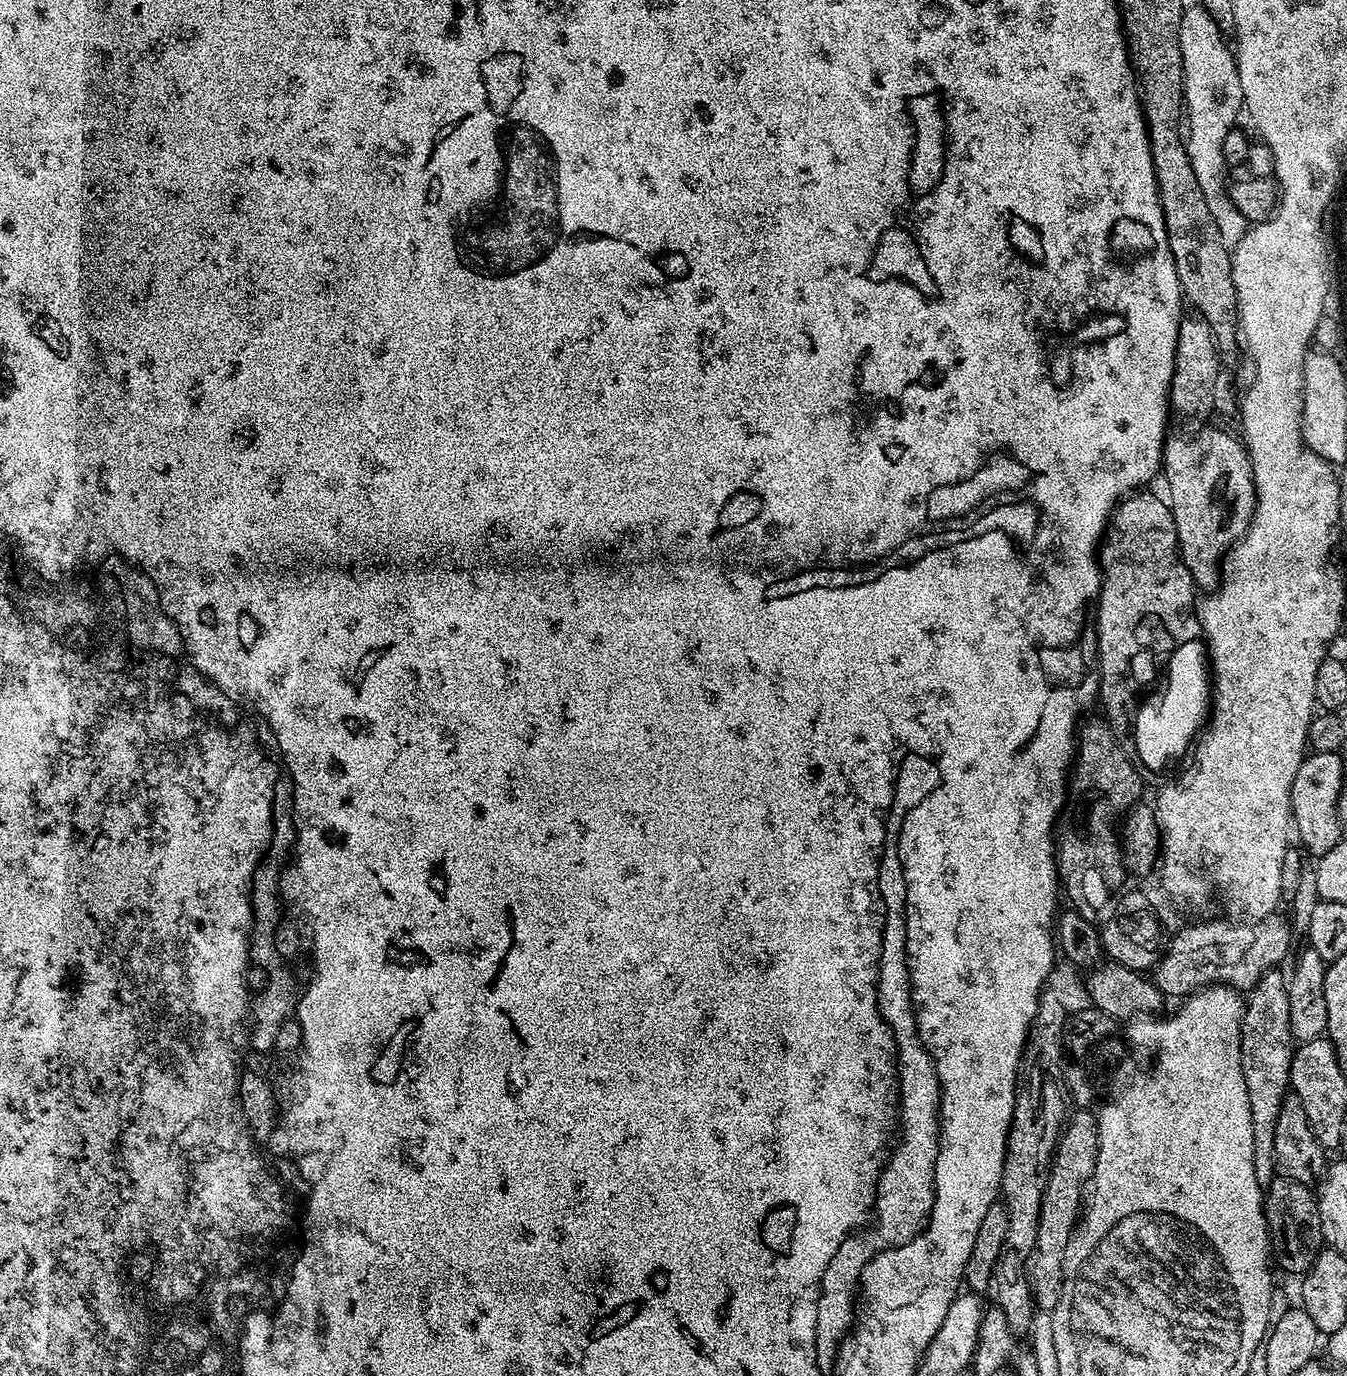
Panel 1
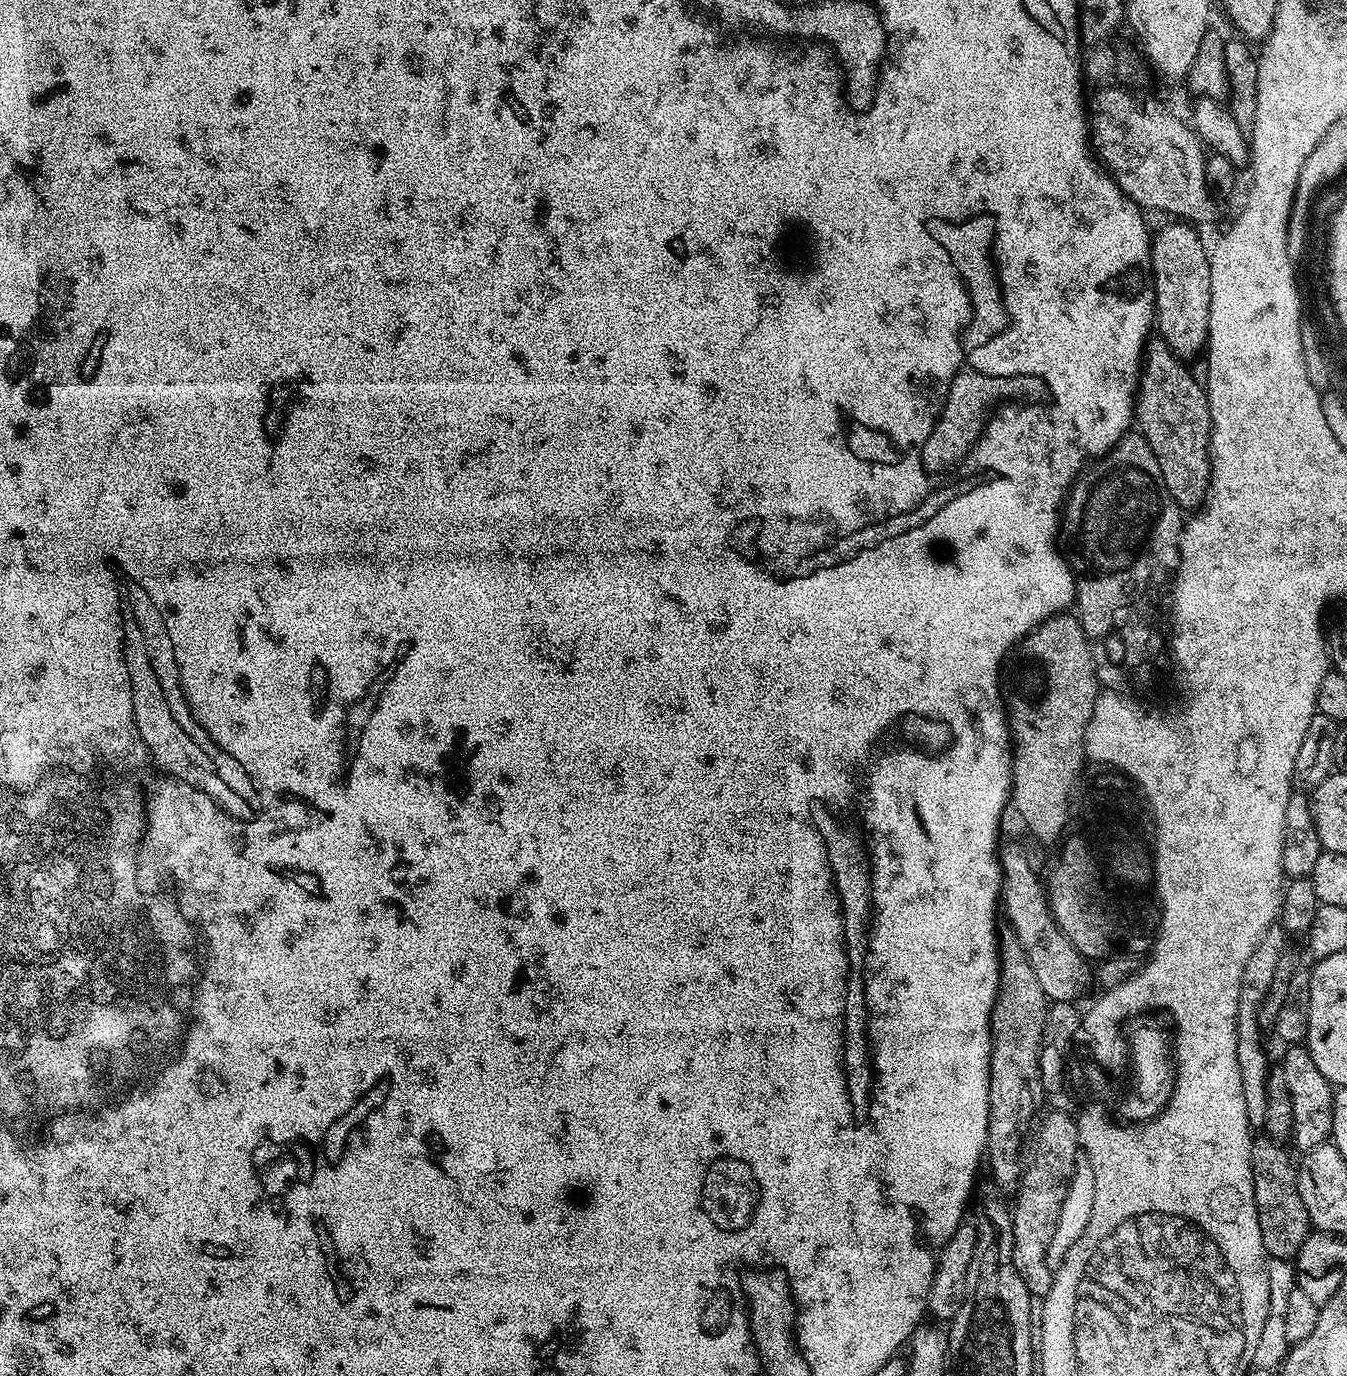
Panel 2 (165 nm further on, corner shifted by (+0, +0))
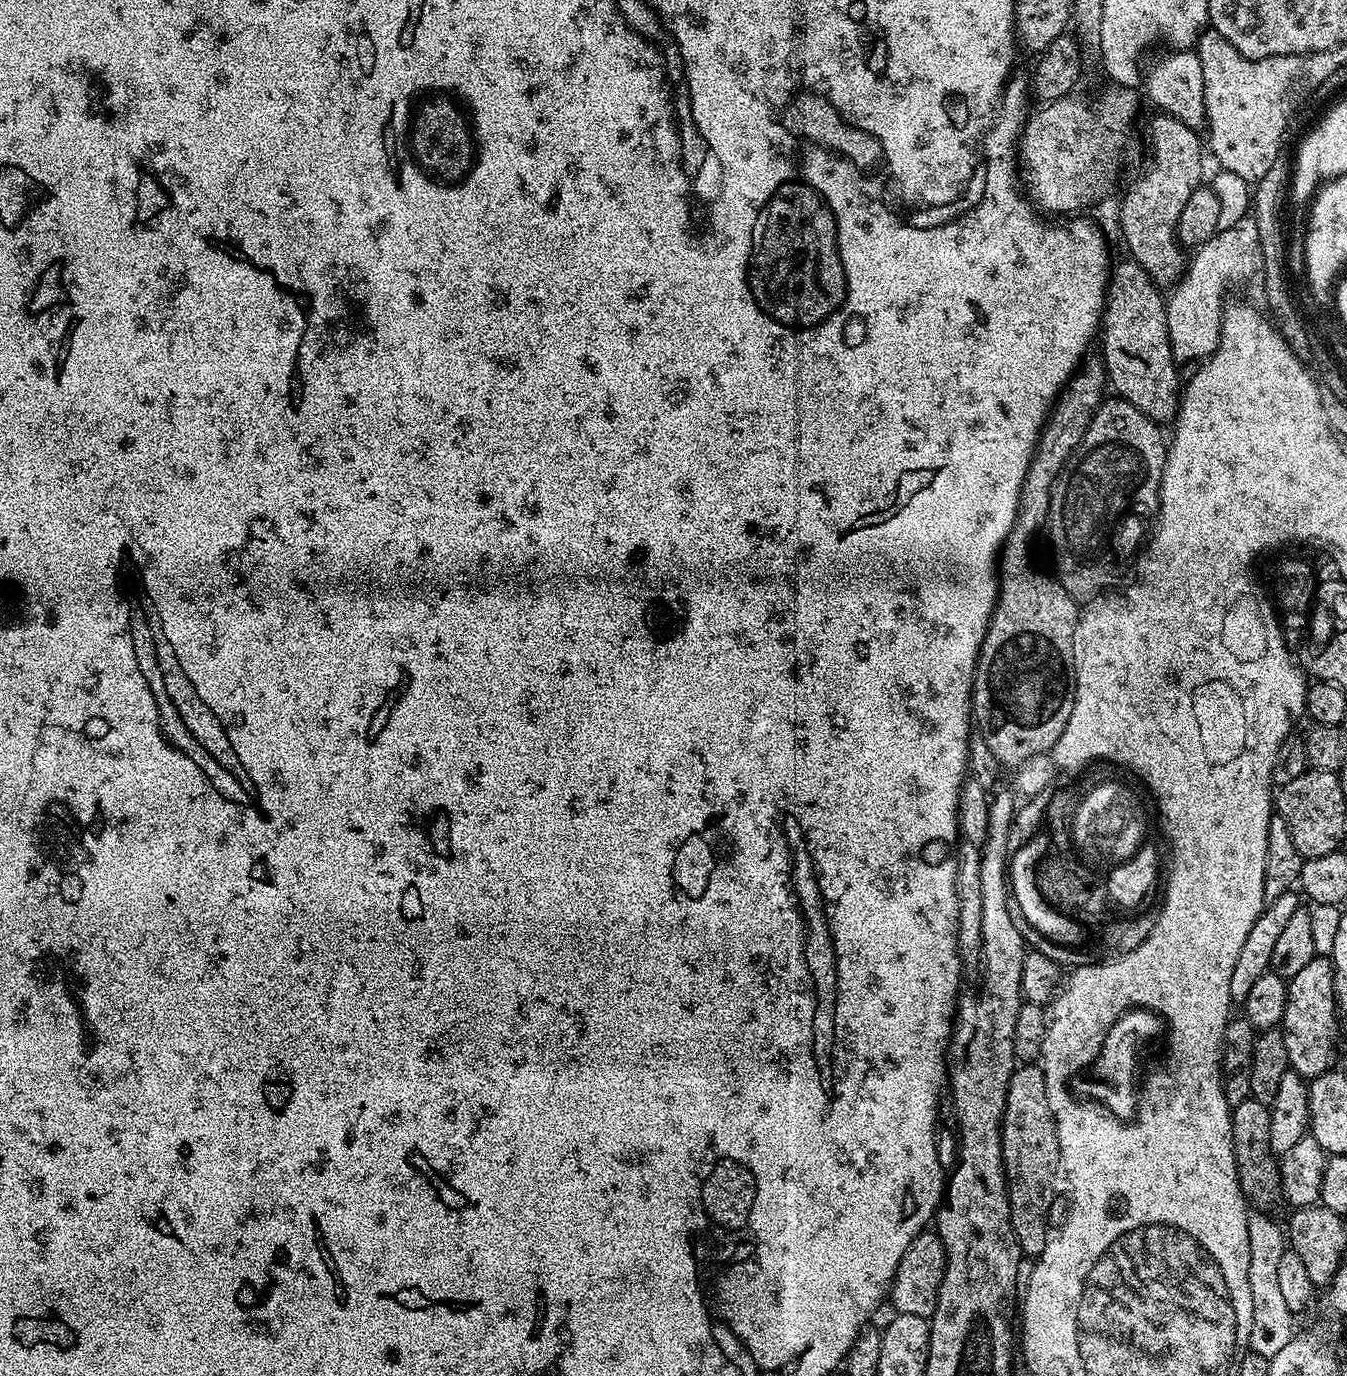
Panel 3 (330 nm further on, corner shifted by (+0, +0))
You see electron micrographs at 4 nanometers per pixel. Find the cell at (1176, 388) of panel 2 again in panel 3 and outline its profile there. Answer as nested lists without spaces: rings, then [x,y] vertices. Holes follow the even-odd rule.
[[[1123,259],[1111,265],[1104,302],[1102,359],[1106,380],[1119,399],[1129,400],[1142,414],[1164,426],[1167,420],[1175,421],[1182,395],[1182,376],[1180,380],[1176,373],[1178,361],[1172,357],[1166,326],[1166,296],[1136,260]]]

